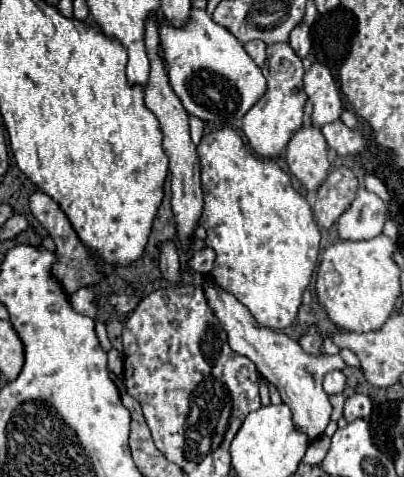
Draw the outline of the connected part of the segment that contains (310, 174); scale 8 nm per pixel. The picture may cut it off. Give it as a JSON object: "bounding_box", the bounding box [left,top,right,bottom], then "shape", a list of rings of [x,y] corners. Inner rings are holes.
{"bounding_box":[286,127,328,191],"shape":[[[300,127],[294,131],[286,147],[286,163],[290,173],[308,189],[314,191],[328,177],[328,143],[318,127]]]}

